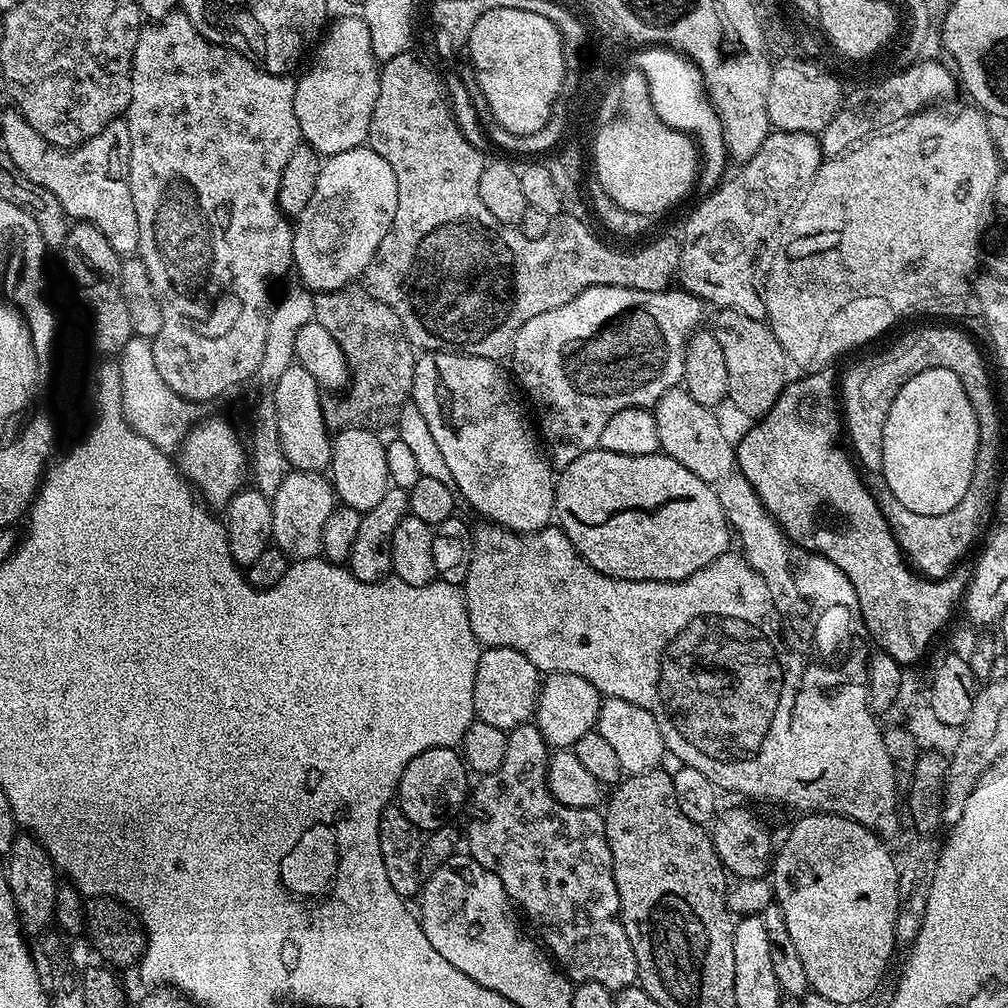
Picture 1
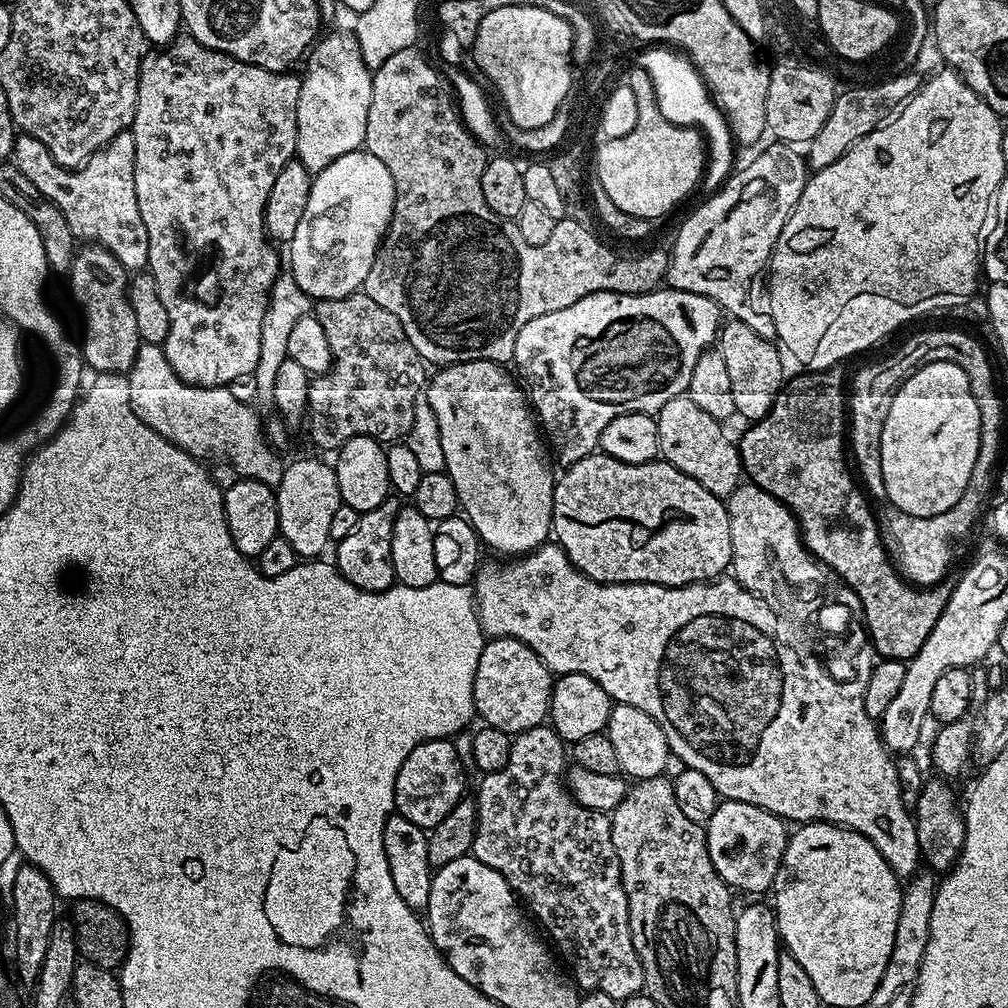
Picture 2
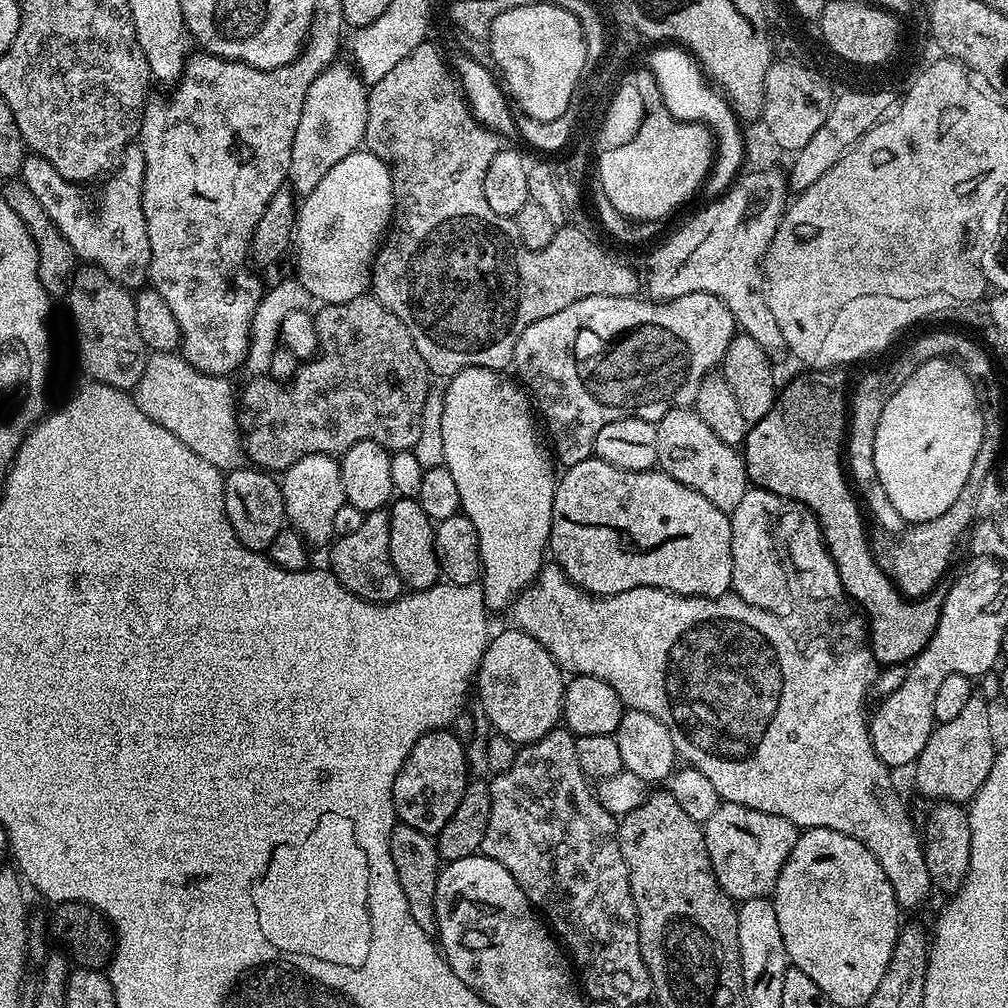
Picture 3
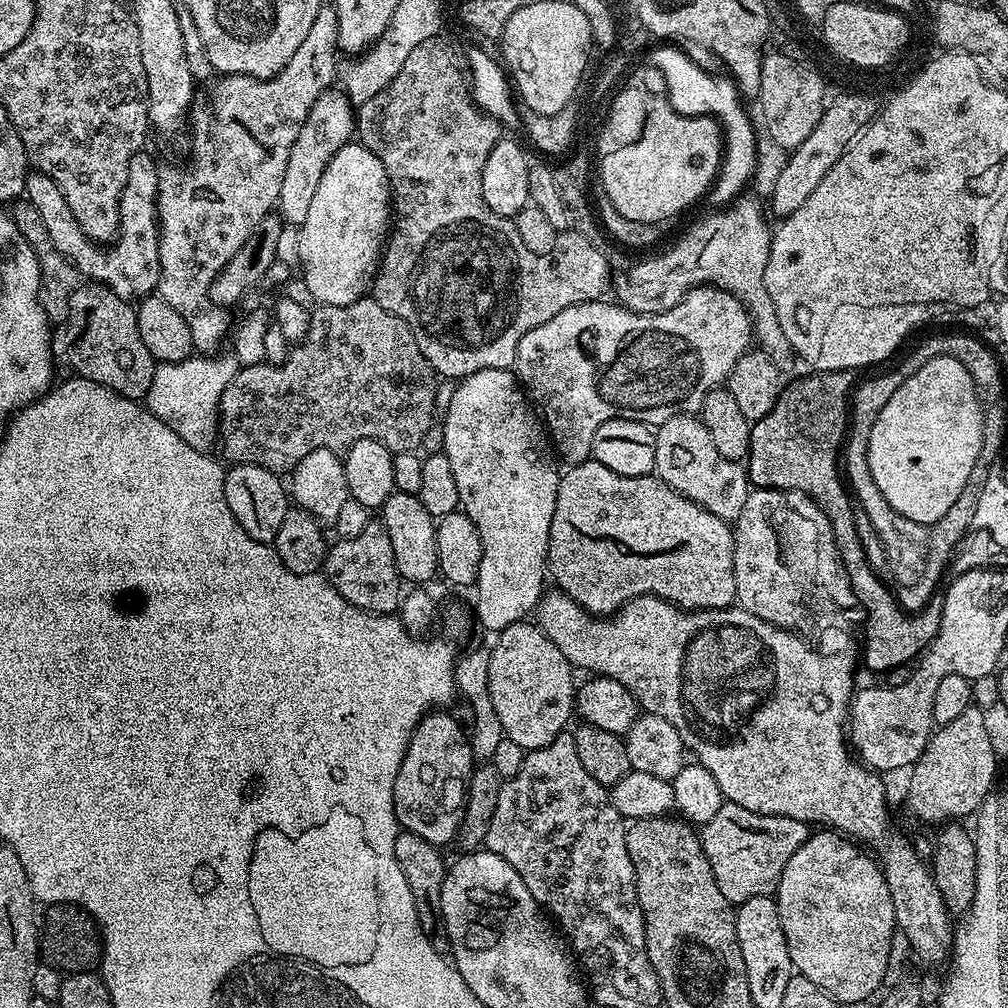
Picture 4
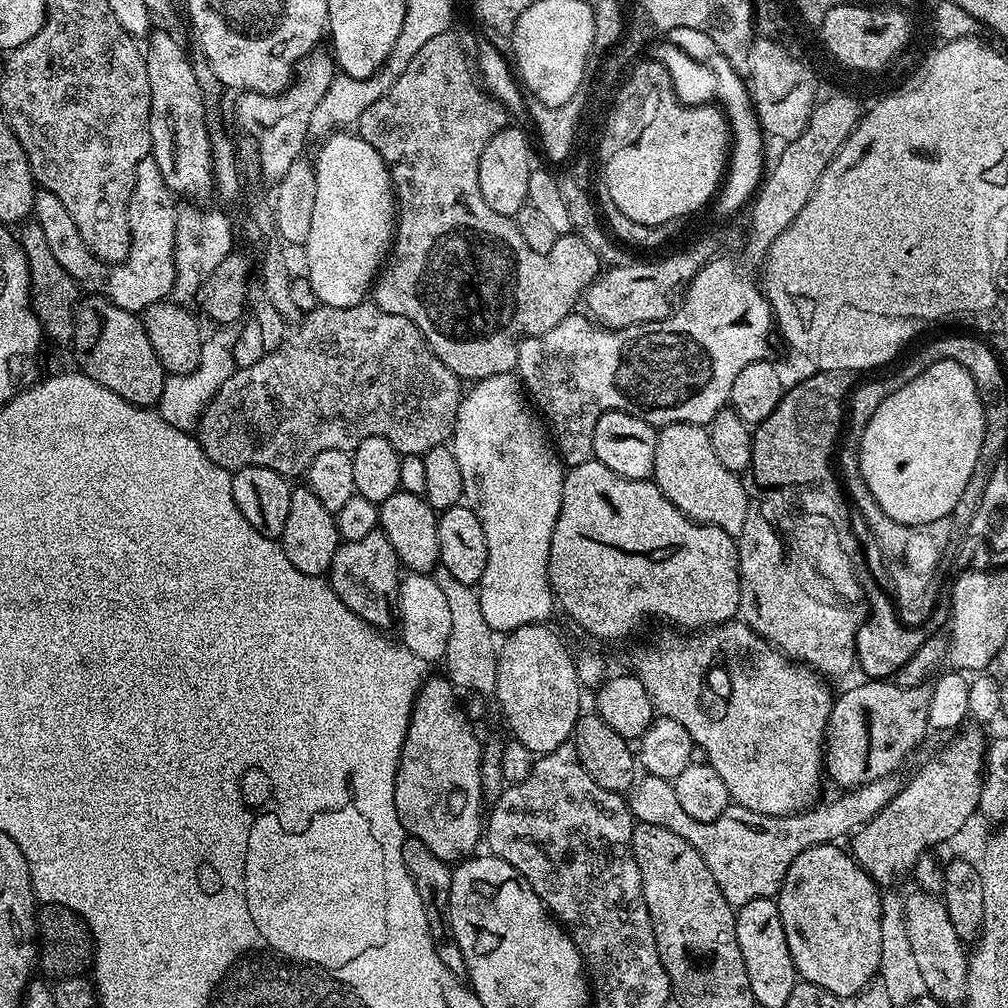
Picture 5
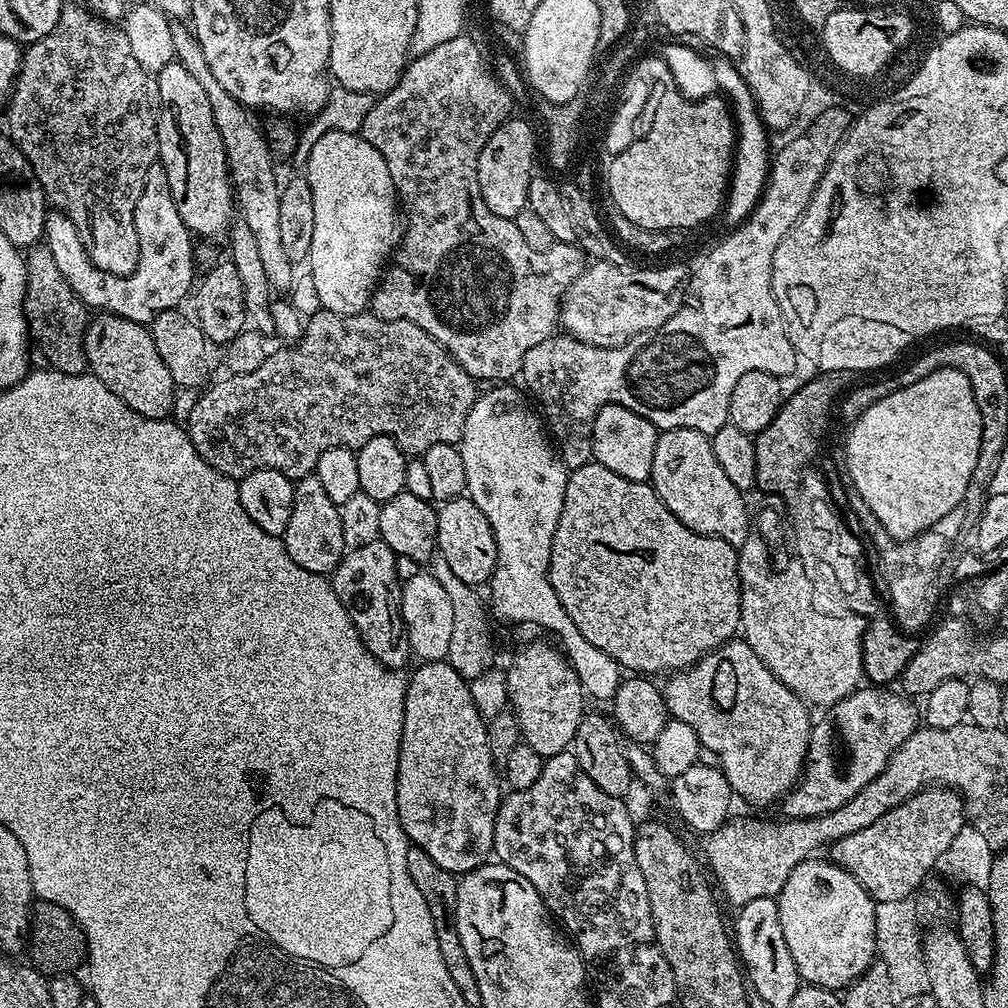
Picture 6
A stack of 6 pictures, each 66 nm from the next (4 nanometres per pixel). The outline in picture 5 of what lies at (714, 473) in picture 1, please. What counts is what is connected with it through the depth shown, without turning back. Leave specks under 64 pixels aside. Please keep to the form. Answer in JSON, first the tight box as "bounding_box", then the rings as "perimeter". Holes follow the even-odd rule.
{"bounding_box":[651,424,750,538],"perimeter":[[[666,424],[659,429],[656,438],[656,449],[654,450],[654,470],[651,479],[660,487],[662,494],[666,494],[666,498],[670,498],[670,502],[674,502],[674,506],[678,506],[678,510],[682,510],[682,514],[686,514],[693,522],[698,524],[709,524],[710,526],[718,526],[722,530],[726,530],[726,534],[739,538],[742,534],[742,526],[746,526],[746,514],[750,505],[750,497],[744,489],[744,484],[739,475],[730,470],[726,470],[726,466],[722,466],[722,462],[718,462],[718,457],[714,455],[714,446],[710,446],[710,438],[708,437],[707,427],[698,424]]]}

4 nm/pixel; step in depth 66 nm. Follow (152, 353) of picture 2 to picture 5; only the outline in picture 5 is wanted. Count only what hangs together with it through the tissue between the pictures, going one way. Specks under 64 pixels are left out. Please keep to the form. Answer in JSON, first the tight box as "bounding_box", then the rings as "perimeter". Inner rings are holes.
{"bounding_box":[158,319,245,432],"perimeter":[[[235,319],[215,327],[212,330],[214,332],[204,339],[204,351],[200,355],[199,366],[190,374],[169,375],[165,379],[163,392],[158,401],[158,411],[164,421],[181,432],[187,432],[190,429],[193,431],[199,425],[201,414],[212,401],[214,394],[235,372],[233,352],[245,323],[245,319]]]}

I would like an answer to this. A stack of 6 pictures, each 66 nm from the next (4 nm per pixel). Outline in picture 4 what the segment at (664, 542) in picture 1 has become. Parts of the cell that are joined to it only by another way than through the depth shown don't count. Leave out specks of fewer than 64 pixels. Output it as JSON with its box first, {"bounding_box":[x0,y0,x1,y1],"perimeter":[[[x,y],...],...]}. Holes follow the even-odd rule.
{"bounding_box":[547,458,736,618],"perimeter":[[[591,458],[583,464],[571,465],[561,475],[558,486],[558,498],[554,506],[554,518],[550,522],[550,534],[548,535],[548,567],[547,571],[556,579],[555,587],[559,591],[566,593],[574,602],[578,602],[592,616],[607,618],[620,611],[625,604],[629,604],[634,598],[639,596],[661,596],[663,600],[668,600],[672,604],[685,610],[695,610],[698,608],[727,608],[735,601],[736,583],[734,582],[734,538],[733,529],[729,521],[718,518],[710,514],[702,506],[698,506],[690,498],[678,494],[670,486],[666,486],[655,475],[646,476],[623,476],[614,474],[602,462]]]}

